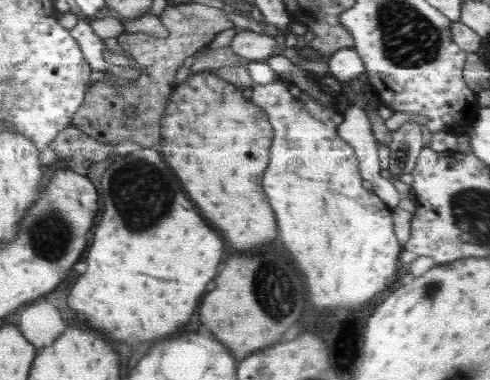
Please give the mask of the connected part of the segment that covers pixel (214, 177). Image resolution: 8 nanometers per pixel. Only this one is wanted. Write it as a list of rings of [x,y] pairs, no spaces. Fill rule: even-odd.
[[[208,71],[189,76],[183,83],[173,84],[169,100],[161,118],[158,146],[161,158],[181,180],[187,196],[201,210],[201,216],[223,234],[231,250],[245,254],[267,246],[277,238],[277,224],[261,188],[261,178],[269,162],[269,148],[273,140],[273,128],[263,108],[245,98],[241,88]]]

